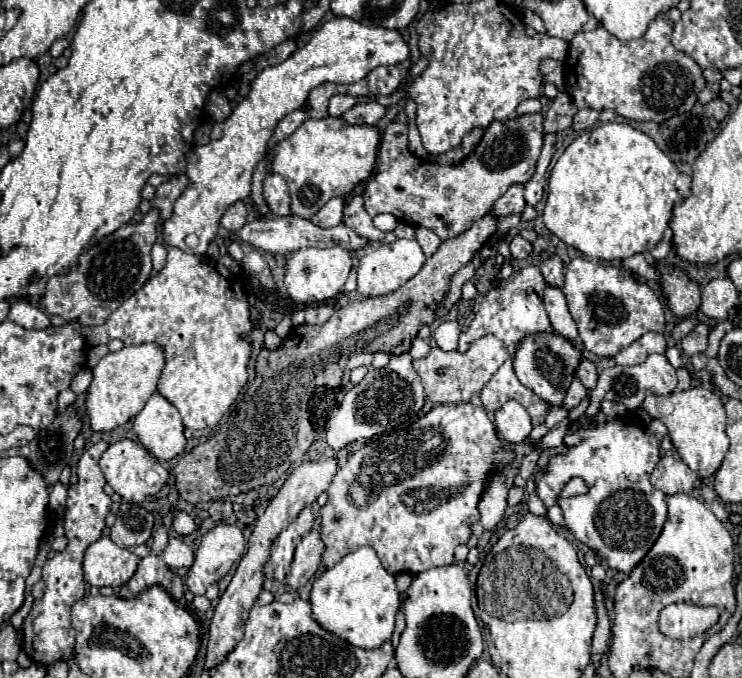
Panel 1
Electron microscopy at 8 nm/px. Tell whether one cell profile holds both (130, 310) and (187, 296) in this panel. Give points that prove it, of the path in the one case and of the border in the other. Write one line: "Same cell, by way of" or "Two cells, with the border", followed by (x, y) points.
Same cell, by way of (172, 314)

